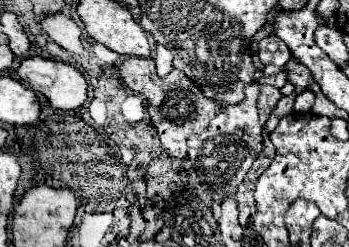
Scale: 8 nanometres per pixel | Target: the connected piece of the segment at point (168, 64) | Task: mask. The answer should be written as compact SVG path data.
M162 45L156 47L154 61L156 61L156 67L158 67L158 75L160 77L166 77L172 71L172 53L166 47L162 47Z

